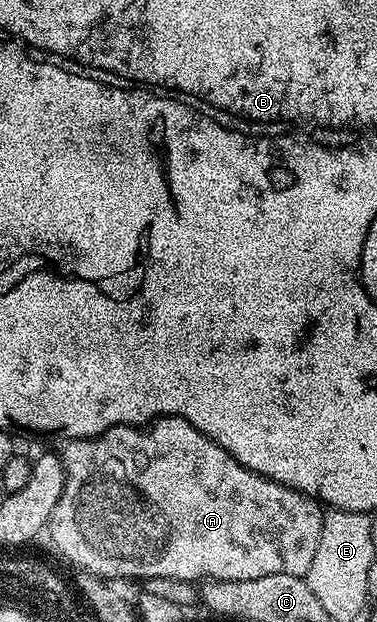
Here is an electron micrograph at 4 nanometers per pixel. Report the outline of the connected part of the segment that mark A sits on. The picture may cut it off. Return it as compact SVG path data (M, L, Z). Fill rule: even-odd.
M158 417L148 427L138 427L135 425L116 425L101 434L100 437L78 437L70 440L69 445L65 449L65 453L60 454L61 462L65 468L65 482L63 483L63 495L59 495L59 503L55 507L52 517L49 519L47 526L47 537L53 540L53 545L70 561L71 564L77 565L78 570L86 573L96 574L101 578L124 578L136 579L138 577L142 582L147 579L183 579L184 581L200 582L202 579L211 581L242 581L243 579L259 579L263 575L279 575L286 573L287 575L295 575L296 577L304 577L311 567L311 559L315 559L315 547L319 547L319 535L323 531L323 509L314 498L309 497L305 493L300 493L294 489L288 489L285 485L275 483L271 479L261 477L255 471L251 471L247 467L243 467L239 462L230 455L226 449L219 447L219 443L215 443L211 439L207 439L207 435L200 433L195 427L191 427L191 423L187 423L181 417Z

